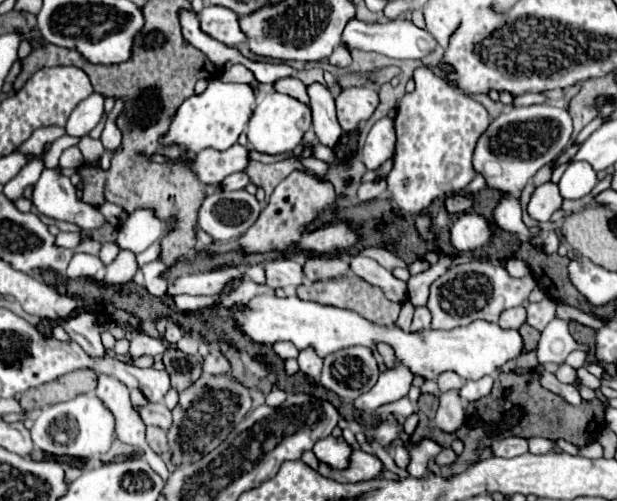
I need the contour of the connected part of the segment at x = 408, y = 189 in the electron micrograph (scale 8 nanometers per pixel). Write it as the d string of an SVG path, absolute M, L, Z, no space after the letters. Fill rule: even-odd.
M418 67L414 71L414 81L416 89L406 93L396 107L394 127L398 143L394 167L386 177L392 203L404 213L422 213L434 199L466 189L478 175L472 165L476 143L492 121L478 101L454 91L454 87L430 69Z

